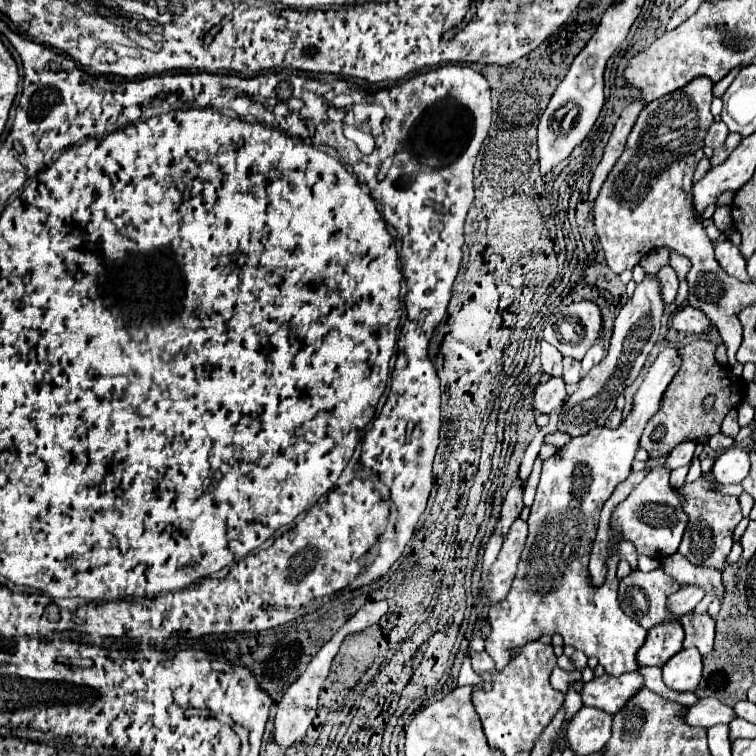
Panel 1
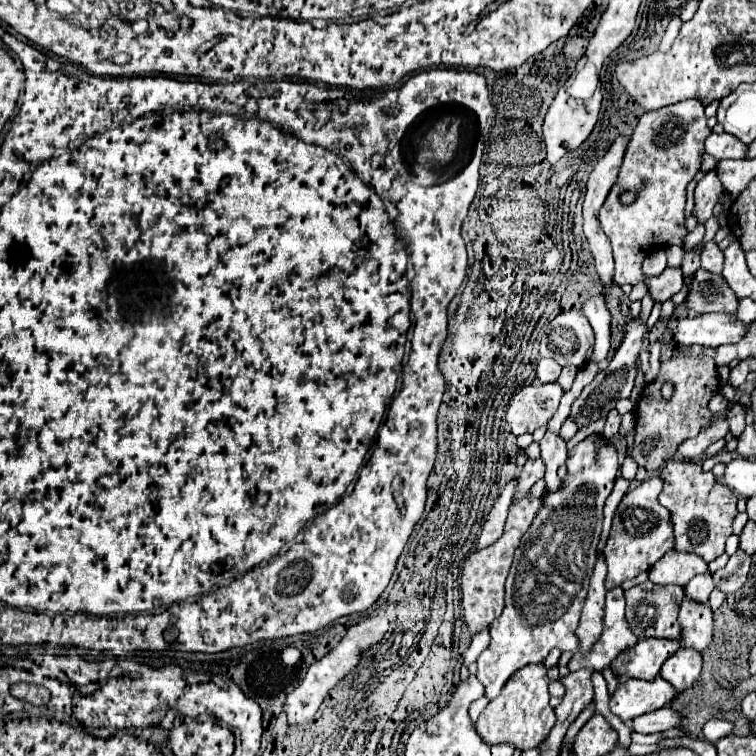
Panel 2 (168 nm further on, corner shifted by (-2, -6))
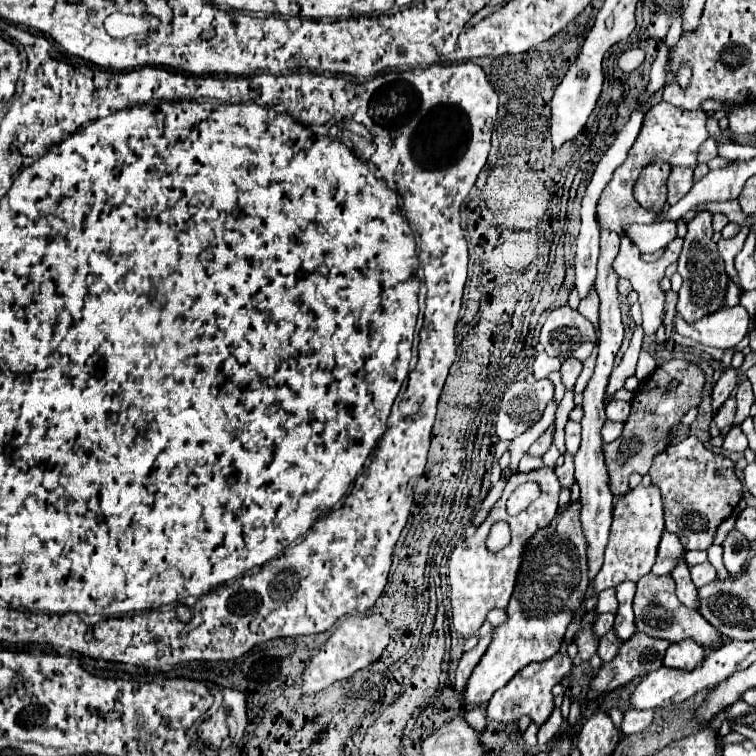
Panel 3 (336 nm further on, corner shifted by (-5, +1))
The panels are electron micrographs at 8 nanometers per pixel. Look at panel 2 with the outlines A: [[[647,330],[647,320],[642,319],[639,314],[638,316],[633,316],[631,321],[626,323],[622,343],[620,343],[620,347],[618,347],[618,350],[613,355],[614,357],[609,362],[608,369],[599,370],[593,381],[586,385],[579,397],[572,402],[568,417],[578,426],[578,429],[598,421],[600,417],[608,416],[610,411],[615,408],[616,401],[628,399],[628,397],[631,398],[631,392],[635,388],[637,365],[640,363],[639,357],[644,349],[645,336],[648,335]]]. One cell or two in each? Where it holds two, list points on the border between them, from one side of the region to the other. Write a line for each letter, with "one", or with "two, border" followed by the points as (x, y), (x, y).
A: one

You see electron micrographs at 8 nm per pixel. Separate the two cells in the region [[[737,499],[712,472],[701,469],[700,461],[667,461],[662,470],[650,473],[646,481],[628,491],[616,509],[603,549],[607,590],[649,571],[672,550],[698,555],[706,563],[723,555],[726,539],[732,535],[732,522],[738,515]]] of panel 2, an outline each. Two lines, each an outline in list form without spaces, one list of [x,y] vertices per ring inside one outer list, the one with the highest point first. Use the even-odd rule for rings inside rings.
[[[673,459],[659,470],[664,482],[659,494],[659,503],[671,514],[674,528],[675,547],[679,553],[690,553],[700,557],[706,563],[714,561],[725,553],[726,539],[732,535],[732,522],[738,515],[736,509],[738,496],[712,472],[704,472],[700,461],[687,462]]]
[[[659,472],[650,473],[646,481],[640,482],[638,487],[634,487],[632,491],[628,491],[622,497],[622,501],[620,501],[620,505],[618,505],[613,518],[612,529],[610,529],[610,534],[605,544],[606,547],[603,549],[607,564],[607,577],[605,582],[607,590],[619,587],[625,581],[634,579],[640,573],[649,571],[650,568],[653,568],[653,565],[657,564],[661,557],[665,557],[665,553],[674,550],[675,538],[671,514],[666,507],[663,507],[659,503],[658,499],[663,486],[664,482]]]

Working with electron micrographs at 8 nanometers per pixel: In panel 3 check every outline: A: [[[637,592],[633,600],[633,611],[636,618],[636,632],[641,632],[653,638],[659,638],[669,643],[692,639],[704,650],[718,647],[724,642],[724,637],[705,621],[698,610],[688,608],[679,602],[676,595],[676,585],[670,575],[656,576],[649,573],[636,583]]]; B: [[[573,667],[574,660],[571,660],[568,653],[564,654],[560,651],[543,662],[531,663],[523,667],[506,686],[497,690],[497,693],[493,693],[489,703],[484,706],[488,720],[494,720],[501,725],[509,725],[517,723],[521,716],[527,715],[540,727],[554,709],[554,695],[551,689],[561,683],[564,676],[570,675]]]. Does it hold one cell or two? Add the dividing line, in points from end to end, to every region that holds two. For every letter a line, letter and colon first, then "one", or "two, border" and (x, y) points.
A: one
B: one

